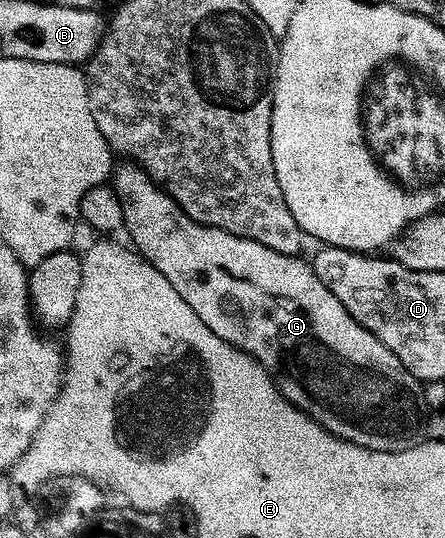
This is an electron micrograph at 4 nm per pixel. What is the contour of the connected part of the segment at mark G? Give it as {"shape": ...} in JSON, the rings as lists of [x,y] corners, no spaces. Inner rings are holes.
{"shape":[[[125,160],[118,170],[116,167],[112,171],[111,185],[117,191],[119,200],[123,204],[123,216],[125,217],[123,230],[124,233],[129,233],[128,241],[149,259],[152,266],[169,281],[171,288],[175,288],[175,292],[179,292],[179,296],[183,296],[183,300],[191,304],[195,314],[207,324],[207,328],[211,328],[211,332],[215,332],[215,336],[219,336],[233,348],[242,346],[241,350],[252,354],[258,363],[261,361],[269,366],[277,366],[281,362],[282,378],[279,378],[279,390],[293,405],[305,411],[314,422],[320,422],[332,434],[338,434],[340,438],[346,438],[348,442],[366,446],[369,450],[405,450],[422,437],[423,423],[426,421],[427,414],[423,409],[423,394],[419,389],[417,379],[407,372],[407,368],[403,368],[403,364],[399,364],[397,357],[378,338],[371,332],[367,332],[367,328],[360,326],[349,315],[347,308],[343,308],[343,304],[327,288],[327,284],[319,280],[312,265],[306,259],[304,262],[304,257],[295,254],[280,254],[250,238],[240,238],[237,234],[232,234],[227,230],[196,222],[188,212],[181,209],[180,204],[165,189],[153,181],[153,177],[147,171],[141,169],[132,160]]]}

